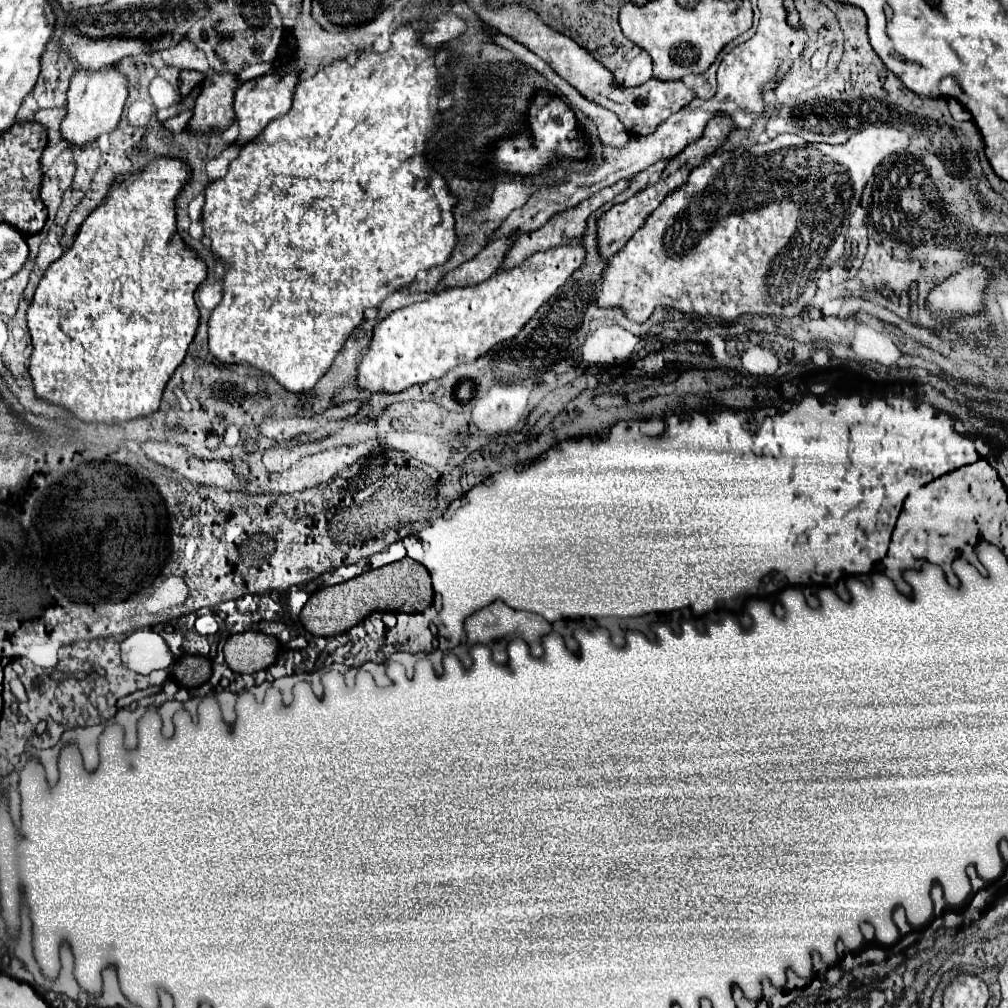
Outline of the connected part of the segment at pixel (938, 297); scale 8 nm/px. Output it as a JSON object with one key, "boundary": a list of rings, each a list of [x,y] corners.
{"boundary":[[[966,267],[928,295],[928,307],[932,311],[944,311],[946,315],[982,311],[982,297],[988,281],[990,275],[982,267]]]}

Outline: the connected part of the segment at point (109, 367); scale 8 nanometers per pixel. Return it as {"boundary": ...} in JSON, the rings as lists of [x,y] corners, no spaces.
{"boundary":[[[154,157],[140,173],[116,177],[114,183],[110,185],[110,193],[106,195],[104,203],[98,205],[88,215],[88,219],[82,223],[72,247],[66,249],[64,255],[50,265],[50,269],[46,269],[46,273],[42,275],[42,281],[36,287],[32,305],[28,307],[28,329],[30,329],[32,345],[34,345],[28,371],[34,381],[34,391],[40,399],[64,405],[78,419],[96,421],[96,423],[124,423],[134,417],[146,417],[158,409],[166,381],[176,371],[176,367],[184,361],[188,345],[192,343],[192,339],[196,335],[200,311],[194,303],[194,291],[208,275],[206,263],[198,257],[196,251],[192,251],[182,241],[182,237],[176,231],[176,205],[174,203],[190,179],[192,179],[190,165],[186,161],[182,161],[180,157]]]}

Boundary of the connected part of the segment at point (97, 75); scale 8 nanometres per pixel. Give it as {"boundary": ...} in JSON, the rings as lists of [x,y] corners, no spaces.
{"boundary":[[[78,69],[70,79],[68,105],[66,105],[68,113],[60,127],[62,137],[72,147],[82,147],[82,145],[88,145],[90,141],[96,141],[100,133],[110,133],[122,117],[126,99],[128,99],[126,75],[120,73],[118,69],[102,69],[102,71]]]}

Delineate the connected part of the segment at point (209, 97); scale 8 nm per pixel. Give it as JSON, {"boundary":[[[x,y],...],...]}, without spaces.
{"boundary":[[[208,73],[202,83],[202,93],[196,99],[194,117],[188,127],[192,131],[226,129],[234,123],[234,93],[238,89],[236,73]]]}

